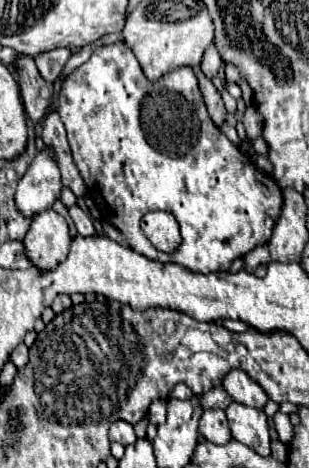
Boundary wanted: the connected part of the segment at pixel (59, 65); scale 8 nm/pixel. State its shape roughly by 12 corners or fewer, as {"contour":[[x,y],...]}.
{"contour":[[68,47],[36,55],[40,75],[56,81],[72,51]]}

